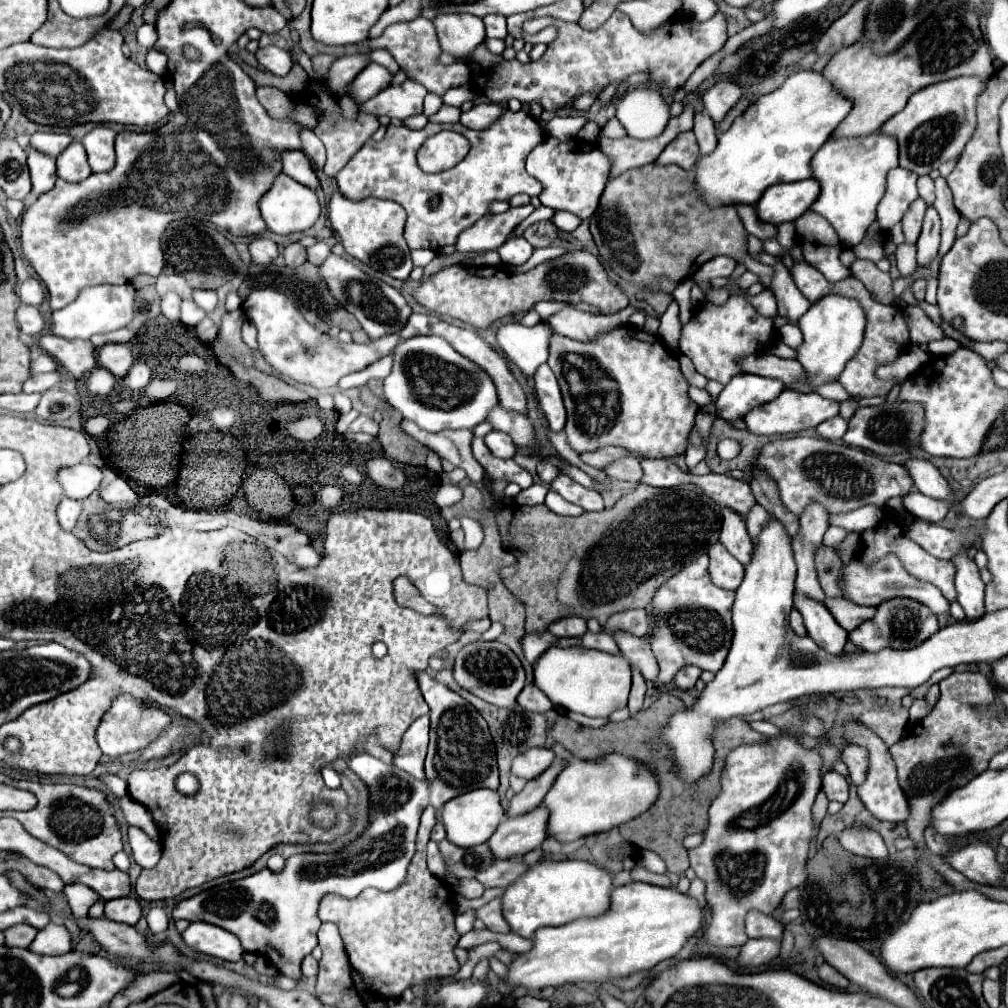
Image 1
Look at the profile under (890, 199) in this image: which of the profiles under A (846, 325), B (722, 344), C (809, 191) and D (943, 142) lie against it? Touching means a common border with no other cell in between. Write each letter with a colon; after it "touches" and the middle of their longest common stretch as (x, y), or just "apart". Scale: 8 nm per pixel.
A: apart
B: apart
C: apart
D: touches (908, 169)

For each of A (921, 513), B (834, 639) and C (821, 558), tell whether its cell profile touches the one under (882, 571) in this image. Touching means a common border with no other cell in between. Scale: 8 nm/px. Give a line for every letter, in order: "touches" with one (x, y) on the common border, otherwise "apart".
A: apart
B: apart
C: touches (840, 580)

